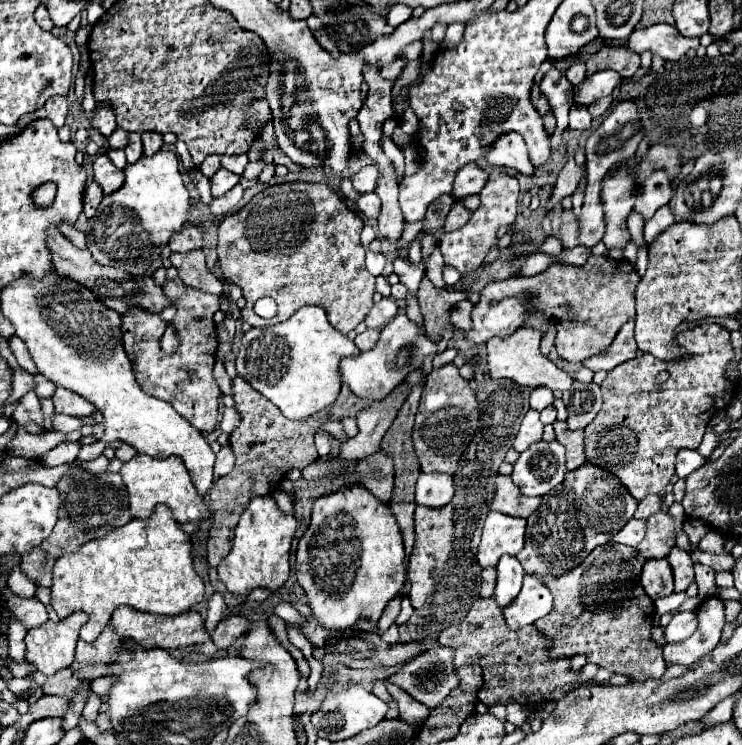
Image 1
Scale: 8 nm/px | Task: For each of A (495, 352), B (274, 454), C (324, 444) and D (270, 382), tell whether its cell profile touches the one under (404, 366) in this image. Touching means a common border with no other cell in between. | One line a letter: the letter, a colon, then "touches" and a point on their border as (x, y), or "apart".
A: apart
B: touches (354, 394)
C: apart
D: touches (340, 362)

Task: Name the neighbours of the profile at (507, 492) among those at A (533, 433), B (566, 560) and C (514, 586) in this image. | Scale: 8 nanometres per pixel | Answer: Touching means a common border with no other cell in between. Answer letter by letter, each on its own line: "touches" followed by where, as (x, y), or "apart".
A: apart
B: touches (536, 508)
C: apart

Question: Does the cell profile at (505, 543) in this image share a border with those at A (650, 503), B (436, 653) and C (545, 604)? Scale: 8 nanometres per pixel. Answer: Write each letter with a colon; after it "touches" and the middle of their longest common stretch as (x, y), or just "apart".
A: apart
B: apart
C: apart

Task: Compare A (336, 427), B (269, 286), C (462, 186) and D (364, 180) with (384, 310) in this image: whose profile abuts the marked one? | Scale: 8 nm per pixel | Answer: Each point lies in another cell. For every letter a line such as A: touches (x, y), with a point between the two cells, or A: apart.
A: apart
B: touches (368, 312)
C: apart
D: apart

